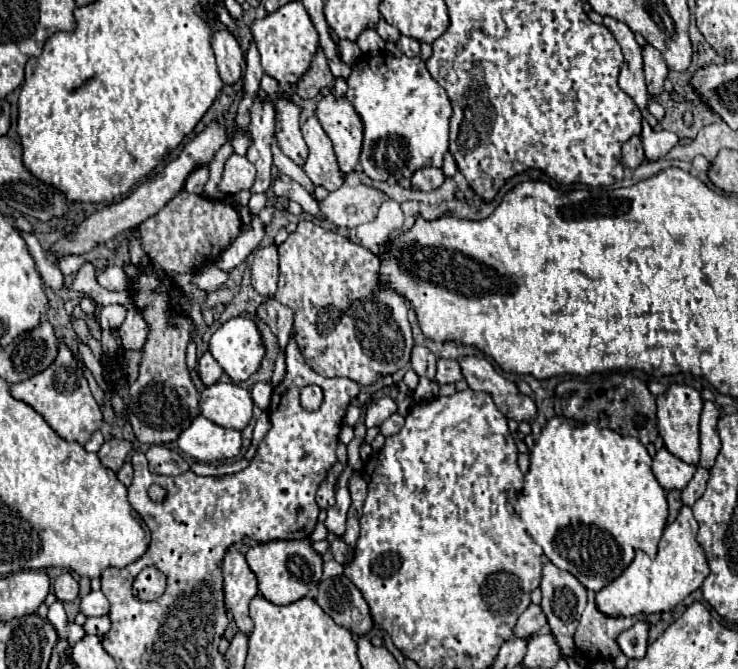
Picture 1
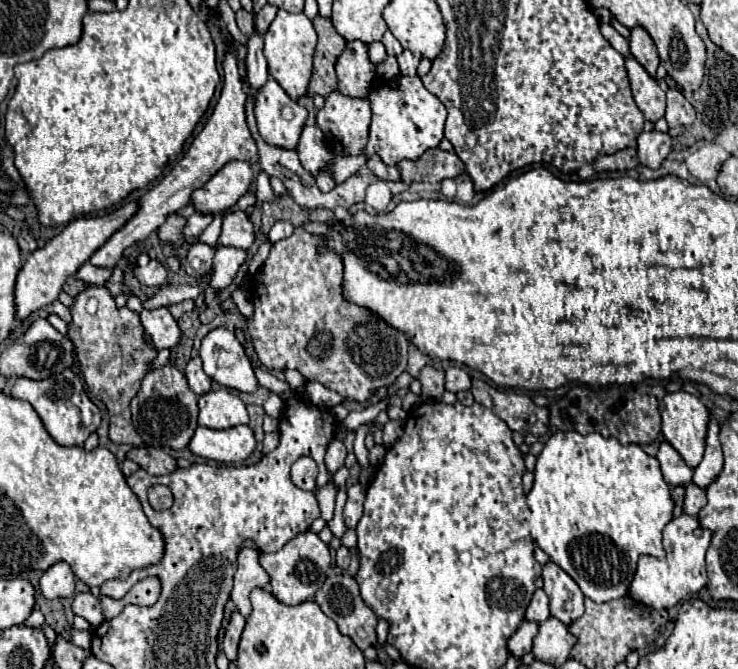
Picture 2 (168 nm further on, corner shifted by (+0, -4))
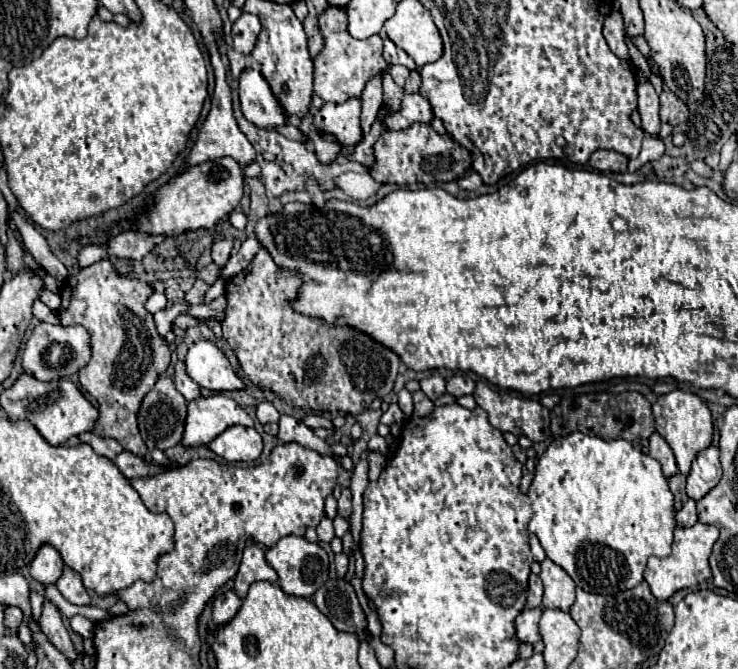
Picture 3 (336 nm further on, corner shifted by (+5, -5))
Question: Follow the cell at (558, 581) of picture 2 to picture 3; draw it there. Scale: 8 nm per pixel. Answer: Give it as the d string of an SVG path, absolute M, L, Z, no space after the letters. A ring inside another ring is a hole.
M545 559L541 563L541 573L539 573L545 593L543 593L543 607L545 609L565 609L569 611L573 601L575 601L575 583L567 575L563 567L553 563L551 559Z

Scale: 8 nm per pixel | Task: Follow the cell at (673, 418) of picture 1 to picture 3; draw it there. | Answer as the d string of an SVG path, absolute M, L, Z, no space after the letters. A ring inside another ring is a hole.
M675 389L675 391L667 393L667 395L661 395L653 403L653 415L655 415L655 431L673 449L679 473L689 475L691 463L697 457L697 453L707 449L711 445L711 441L713 441L713 421L711 421L709 407L695 393Z

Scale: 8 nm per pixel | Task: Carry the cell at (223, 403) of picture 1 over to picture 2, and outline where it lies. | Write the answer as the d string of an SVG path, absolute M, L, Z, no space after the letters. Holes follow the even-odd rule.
M224 388L202 394L198 408L198 424L206 428L232 428L238 424L248 424L246 404Z

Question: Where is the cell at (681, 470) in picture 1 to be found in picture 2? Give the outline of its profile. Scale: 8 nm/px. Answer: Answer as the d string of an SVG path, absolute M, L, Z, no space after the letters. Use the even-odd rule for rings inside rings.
M662 442L660 444L660 450L658 450L658 456L656 458L660 462L664 480L670 486L686 486L686 484L692 482L694 470L682 460L682 456L668 442Z

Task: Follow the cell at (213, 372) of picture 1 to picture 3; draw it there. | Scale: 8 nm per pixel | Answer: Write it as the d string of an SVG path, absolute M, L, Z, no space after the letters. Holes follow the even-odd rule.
M179 361L175 365L175 387L177 391L187 399L187 401L193 401L197 399L201 393L199 393L199 385L185 373L185 365L183 361Z

